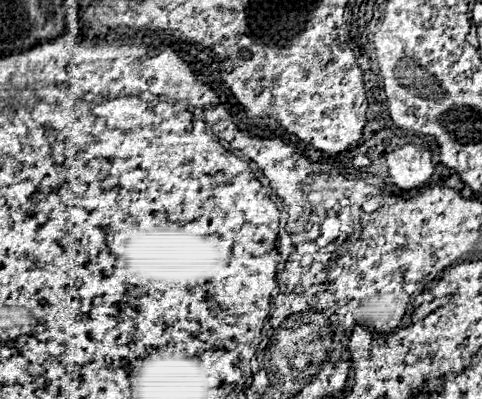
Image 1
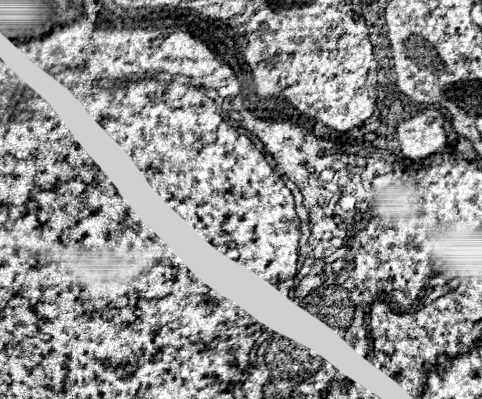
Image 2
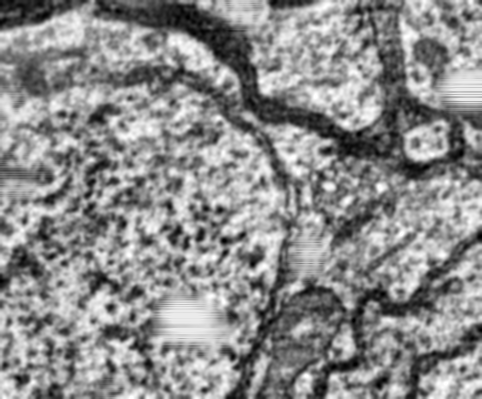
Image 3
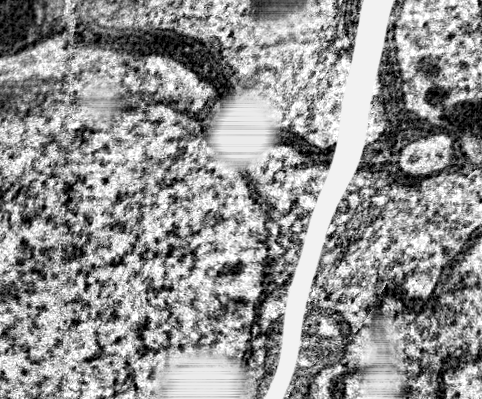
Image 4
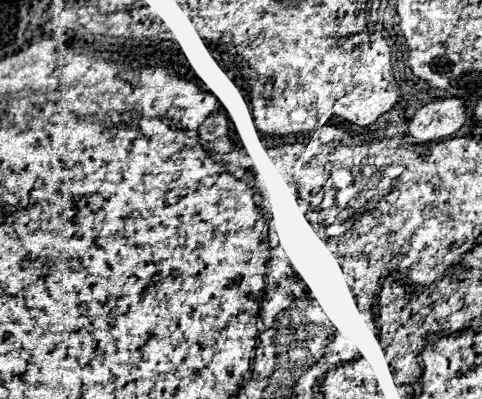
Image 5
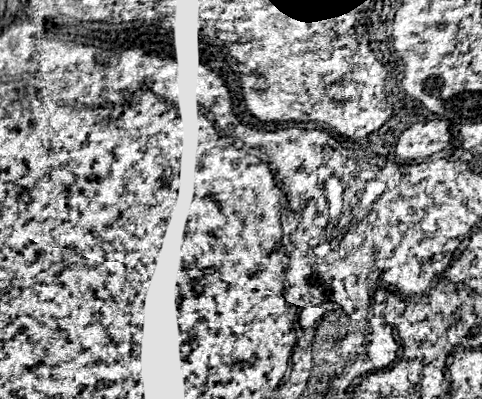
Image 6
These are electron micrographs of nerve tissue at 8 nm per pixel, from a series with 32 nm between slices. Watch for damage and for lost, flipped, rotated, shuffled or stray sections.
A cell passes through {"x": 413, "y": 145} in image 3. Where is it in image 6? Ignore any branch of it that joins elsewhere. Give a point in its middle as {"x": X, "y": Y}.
{"x": 422, "y": 140}

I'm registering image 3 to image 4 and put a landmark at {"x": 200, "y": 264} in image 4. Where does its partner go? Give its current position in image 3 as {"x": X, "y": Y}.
{"x": 228, "y": 249}

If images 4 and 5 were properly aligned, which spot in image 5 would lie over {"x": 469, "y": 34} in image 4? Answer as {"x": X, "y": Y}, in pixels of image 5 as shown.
{"x": 471, "y": 6}

